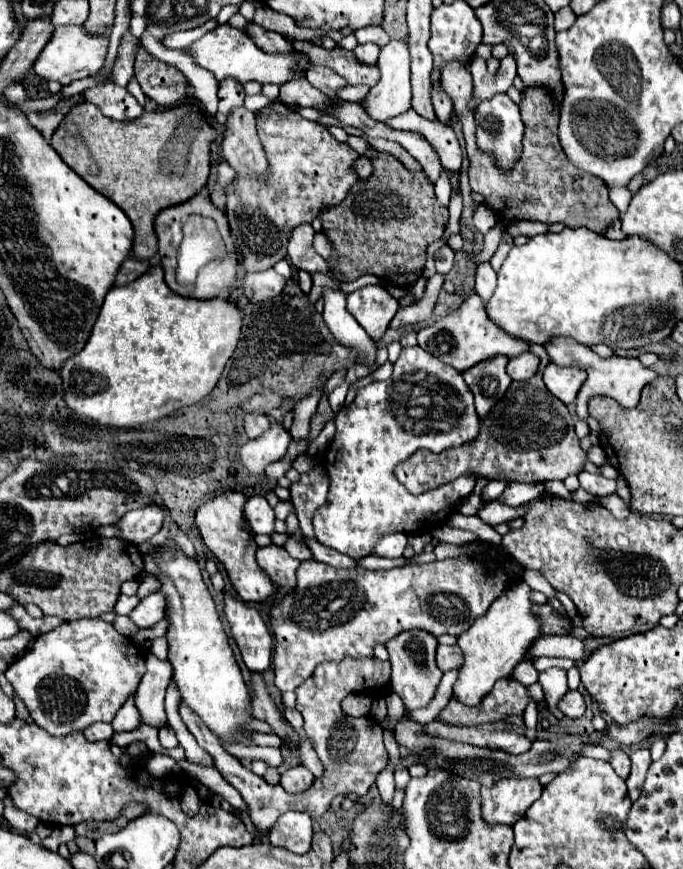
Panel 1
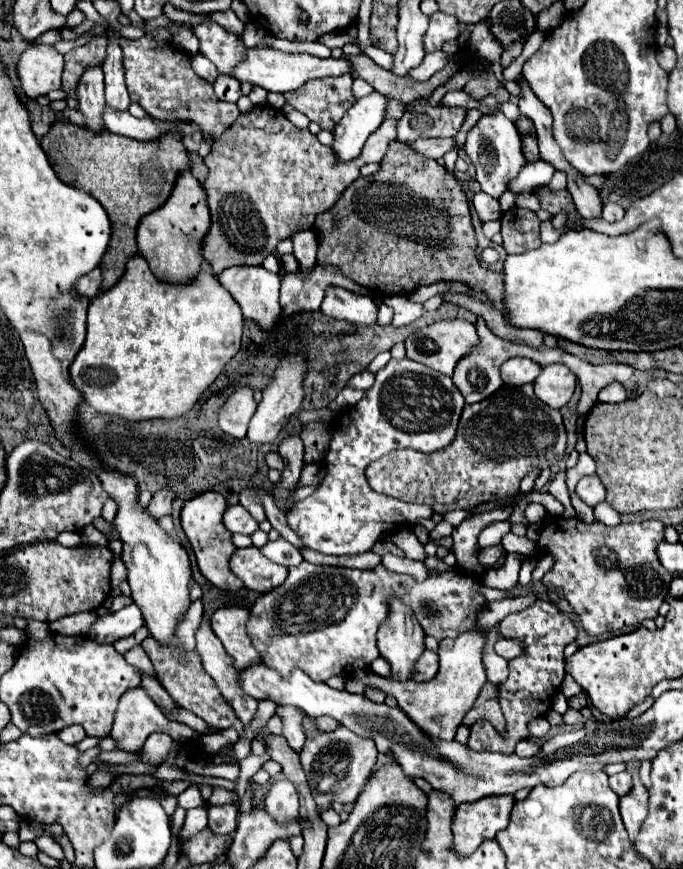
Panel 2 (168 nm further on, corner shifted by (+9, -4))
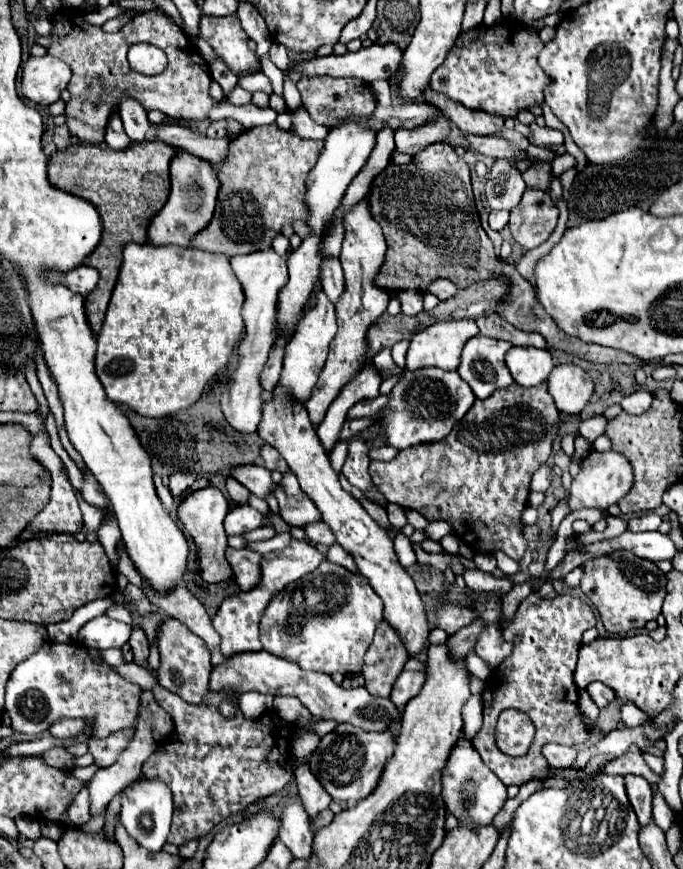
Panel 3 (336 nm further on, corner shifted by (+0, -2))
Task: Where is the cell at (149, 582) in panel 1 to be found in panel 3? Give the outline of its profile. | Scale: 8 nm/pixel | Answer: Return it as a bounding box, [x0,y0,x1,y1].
[106,604,132,624]

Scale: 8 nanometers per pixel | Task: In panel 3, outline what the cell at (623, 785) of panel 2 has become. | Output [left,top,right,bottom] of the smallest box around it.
[624,776,652,826]

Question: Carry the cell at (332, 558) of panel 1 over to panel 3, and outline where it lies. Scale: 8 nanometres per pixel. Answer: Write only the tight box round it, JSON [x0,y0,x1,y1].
[232,464,272,498]

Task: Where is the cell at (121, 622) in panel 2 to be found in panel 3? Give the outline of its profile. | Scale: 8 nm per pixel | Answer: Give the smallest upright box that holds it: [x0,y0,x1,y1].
[78,616,132,650]

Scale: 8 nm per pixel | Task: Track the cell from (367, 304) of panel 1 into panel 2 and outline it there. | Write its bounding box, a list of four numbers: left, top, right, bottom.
[321,288,377,326]

